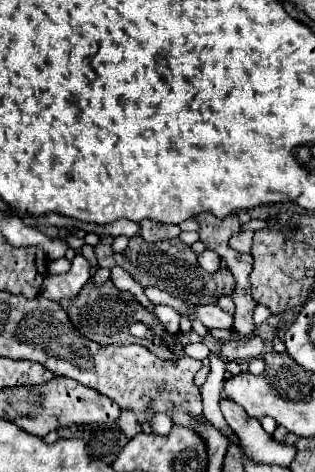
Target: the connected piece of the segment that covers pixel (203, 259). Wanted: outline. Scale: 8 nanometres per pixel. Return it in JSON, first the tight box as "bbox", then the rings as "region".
{"bbox":[198,250,220,272],"region":[[[204,250],[202,254],[198,254],[198,264],[208,272],[216,272],[220,268],[220,258],[218,258],[216,252]]]}

